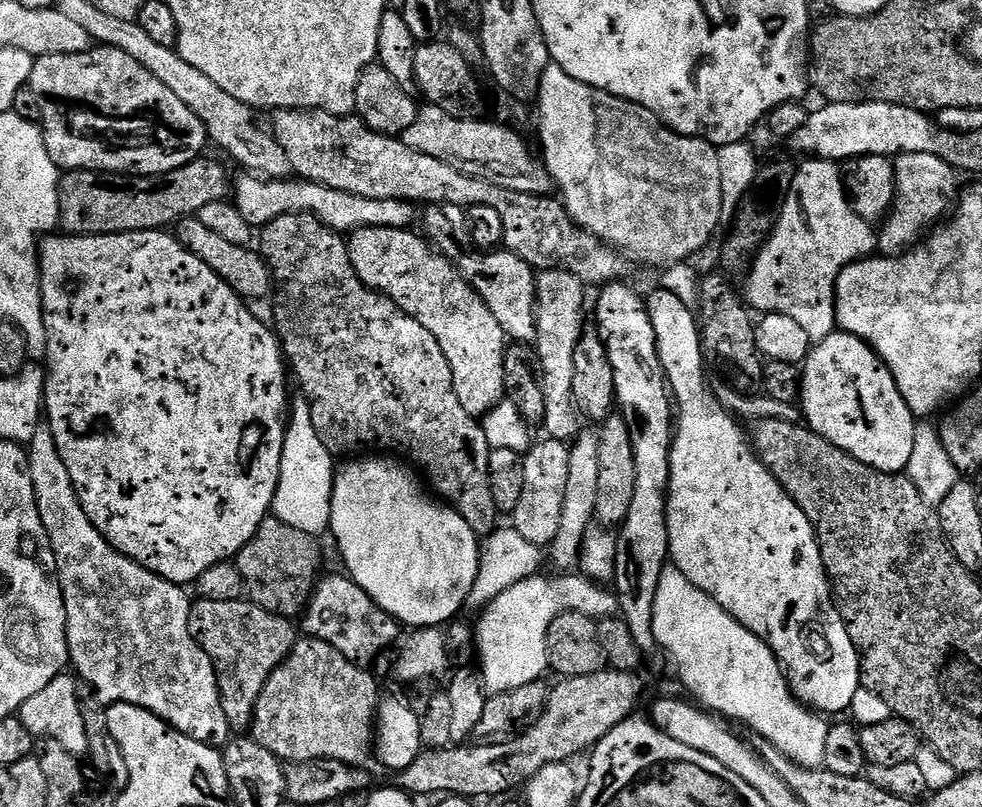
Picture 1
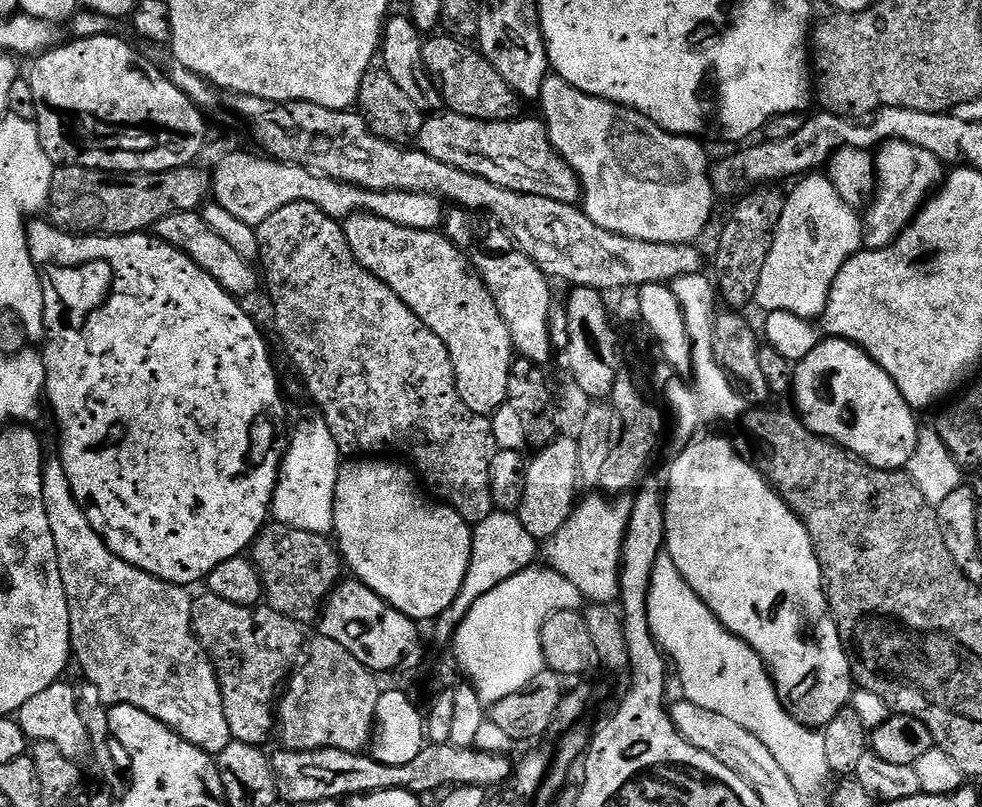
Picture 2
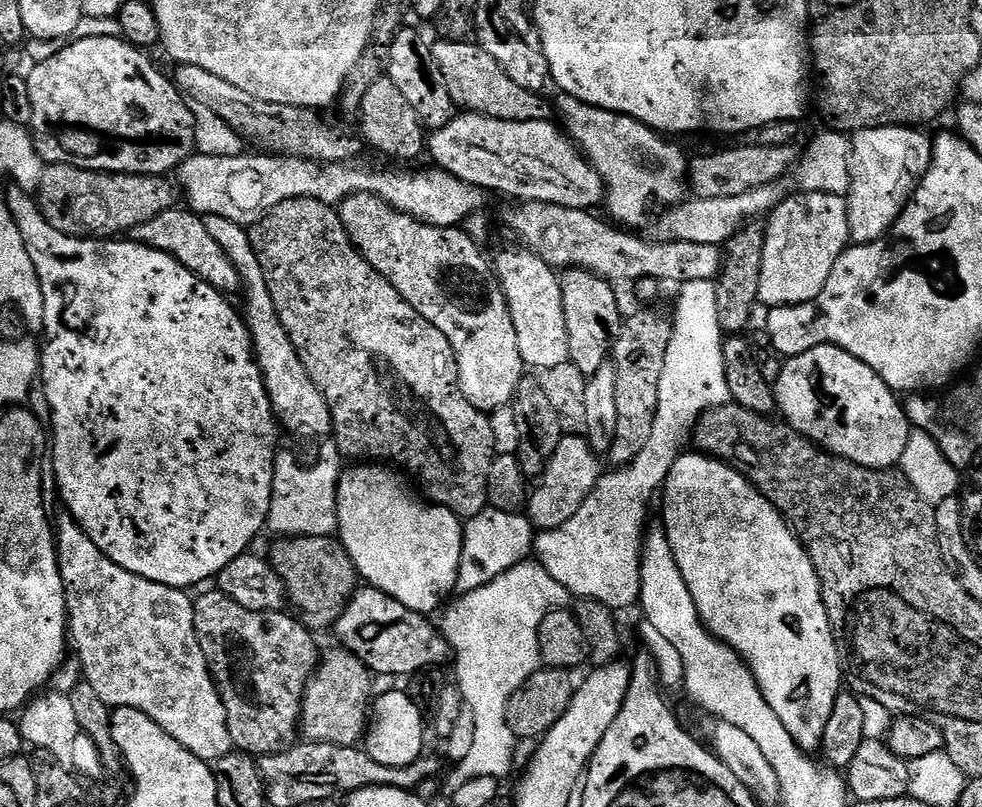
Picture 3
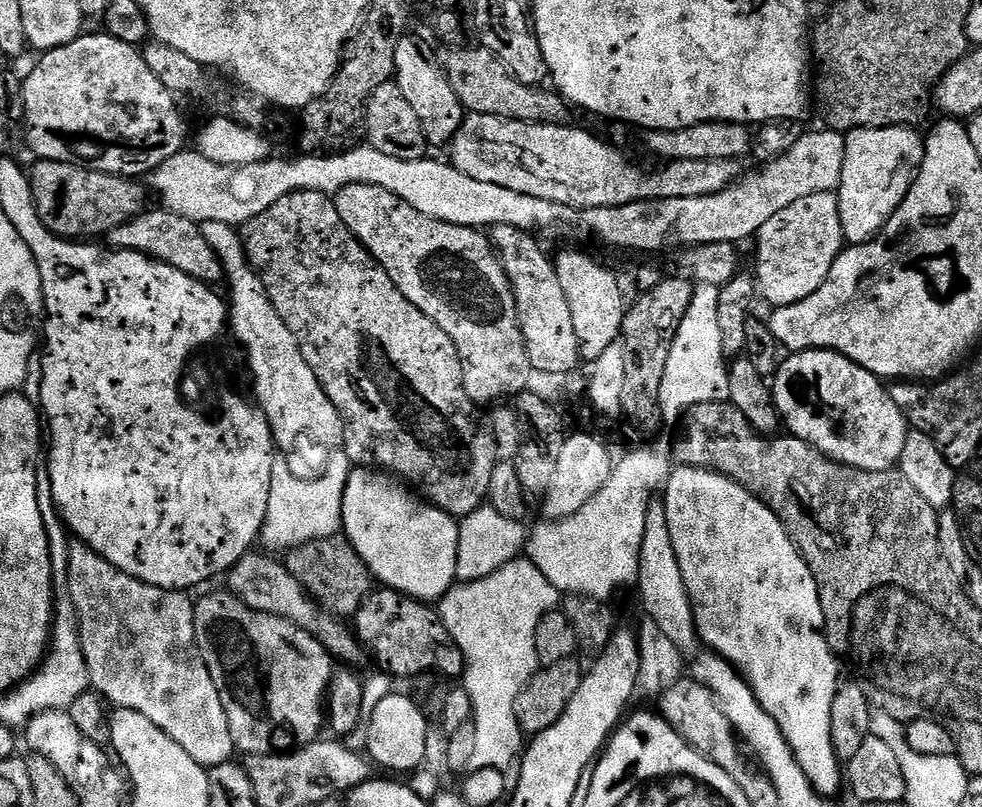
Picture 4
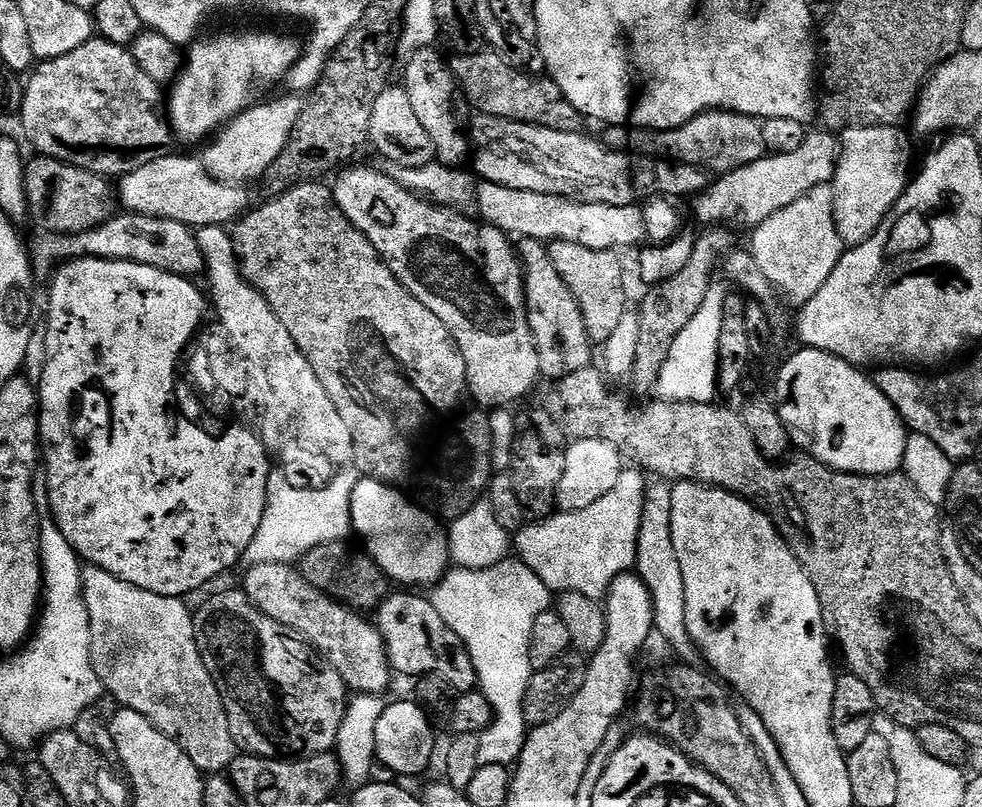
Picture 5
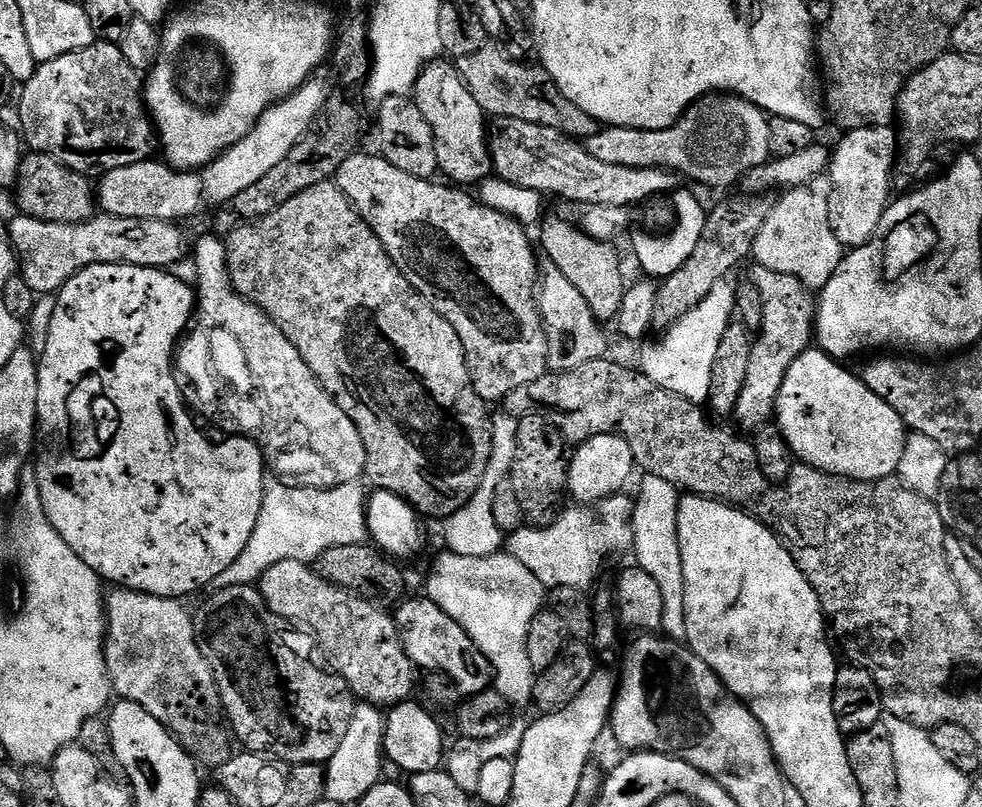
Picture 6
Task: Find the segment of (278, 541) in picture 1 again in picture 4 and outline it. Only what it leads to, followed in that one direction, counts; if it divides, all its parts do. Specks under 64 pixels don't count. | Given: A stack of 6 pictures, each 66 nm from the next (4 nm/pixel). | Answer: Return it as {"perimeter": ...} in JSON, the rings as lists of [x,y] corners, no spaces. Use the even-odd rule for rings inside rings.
{"perimeter":[[[343,534],[299,544],[296,548],[287,549],[286,556],[290,574],[298,578],[306,594],[311,596],[325,612],[337,618],[355,617],[362,602],[374,591],[374,577],[371,570],[358,554],[358,550],[354,550],[352,543]]]}

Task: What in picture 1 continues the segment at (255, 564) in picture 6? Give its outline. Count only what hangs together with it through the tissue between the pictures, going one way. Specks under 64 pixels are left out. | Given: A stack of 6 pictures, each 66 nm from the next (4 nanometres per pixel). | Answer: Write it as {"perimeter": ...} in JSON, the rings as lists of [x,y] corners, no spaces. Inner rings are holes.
{"perimeter":[[[303,398],[293,399],[290,404],[290,415],[284,429],[282,462],[280,477],[276,487],[276,497],[272,500],[272,512],[286,526],[302,530],[302,534],[323,537],[332,527],[332,491],[336,481],[337,469],[332,468],[334,453],[318,438],[314,430],[314,418],[310,414],[308,401]]]}

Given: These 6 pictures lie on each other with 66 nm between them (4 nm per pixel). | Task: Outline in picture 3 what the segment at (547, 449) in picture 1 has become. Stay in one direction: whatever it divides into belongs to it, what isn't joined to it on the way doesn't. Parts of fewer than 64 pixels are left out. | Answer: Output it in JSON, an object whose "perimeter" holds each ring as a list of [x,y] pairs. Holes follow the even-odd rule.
{"perimeter":[[[565,434],[562,442],[558,442],[558,450],[554,450],[546,470],[538,478],[537,484],[540,485],[531,489],[526,515],[533,529],[540,532],[554,530],[577,514],[601,478],[600,460],[601,457],[583,435]]]}

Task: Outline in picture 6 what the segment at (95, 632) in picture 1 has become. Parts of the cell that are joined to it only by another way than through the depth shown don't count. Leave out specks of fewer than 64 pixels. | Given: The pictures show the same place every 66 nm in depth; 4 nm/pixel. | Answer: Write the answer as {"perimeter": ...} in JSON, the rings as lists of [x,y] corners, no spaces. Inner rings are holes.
{"perimeter":[[[112,590],[106,596],[106,627],[104,630],[104,662],[108,671],[111,691],[121,700],[138,702],[184,747],[185,752],[209,770],[222,766],[234,755],[233,737],[224,715],[224,703],[220,701],[218,686],[210,670],[210,662],[202,658],[198,650],[196,631],[192,625],[191,611],[183,608],[179,599],[167,600],[161,596],[151,596],[145,592]]]}

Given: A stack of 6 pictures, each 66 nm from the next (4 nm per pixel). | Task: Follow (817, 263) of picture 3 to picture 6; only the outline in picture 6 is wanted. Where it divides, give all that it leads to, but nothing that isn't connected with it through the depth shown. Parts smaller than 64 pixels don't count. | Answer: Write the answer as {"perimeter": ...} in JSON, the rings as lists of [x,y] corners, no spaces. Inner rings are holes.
{"perimeter":[[[827,175],[814,178],[797,188],[787,189],[779,201],[773,203],[770,214],[752,247],[755,263],[766,266],[778,274],[790,274],[804,283],[805,289],[819,290],[830,282],[838,270],[846,249],[834,238],[830,230],[830,190]]]}

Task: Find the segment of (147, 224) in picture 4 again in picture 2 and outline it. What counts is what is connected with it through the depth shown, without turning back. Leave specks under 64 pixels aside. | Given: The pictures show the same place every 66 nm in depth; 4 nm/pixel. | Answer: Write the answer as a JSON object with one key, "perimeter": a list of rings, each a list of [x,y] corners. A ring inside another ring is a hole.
{"perimeter":[[[199,211],[179,212],[170,214],[170,218],[162,218],[162,222],[156,224],[154,234],[159,240],[164,240],[182,254],[189,256],[197,266],[206,270],[206,274],[210,274],[210,278],[214,278],[214,282],[218,282],[218,286],[222,286],[222,290],[226,290],[231,296],[237,298],[252,296],[256,292],[256,287],[261,287],[262,276],[257,265],[251,260],[242,258],[242,254],[238,254],[238,250],[234,250],[230,242],[225,242],[219,234],[214,234],[214,230],[206,226],[203,215]]]}

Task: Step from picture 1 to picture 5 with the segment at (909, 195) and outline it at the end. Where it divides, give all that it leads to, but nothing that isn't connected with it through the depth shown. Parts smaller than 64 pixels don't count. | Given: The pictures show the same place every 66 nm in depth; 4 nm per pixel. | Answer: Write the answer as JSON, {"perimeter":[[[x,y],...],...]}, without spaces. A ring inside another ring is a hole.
{"perimeter":[[[862,126],[839,133],[840,157],[832,179],[834,222],[845,246],[866,242],[910,183],[908,140],[900,128]]]}

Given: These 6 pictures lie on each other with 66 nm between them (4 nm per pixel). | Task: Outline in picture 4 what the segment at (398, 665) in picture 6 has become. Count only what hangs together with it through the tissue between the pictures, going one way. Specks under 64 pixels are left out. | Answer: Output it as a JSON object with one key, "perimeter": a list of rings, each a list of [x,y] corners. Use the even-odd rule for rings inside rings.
{"perimeter":[[[249,554],[242,557],[235,566],[228,569],[226,573],[227,587],[232,595],[243,602],[247,608],[258,610],[262,614],[274,614],[278,618],[288,620],[294,626],[306,630],[318,642],[322,642],[324,649],[328,651],[337,661],[345,660],[345,665],[356,666],[362,653],[362,645],[356,639],[356,633],[351,627],[348,628],[343,619],[337,618],[324,611],[311,596],[306,594],[306,590],[290,574],[287,563],[275,560],[275,555],[256,556]]]}

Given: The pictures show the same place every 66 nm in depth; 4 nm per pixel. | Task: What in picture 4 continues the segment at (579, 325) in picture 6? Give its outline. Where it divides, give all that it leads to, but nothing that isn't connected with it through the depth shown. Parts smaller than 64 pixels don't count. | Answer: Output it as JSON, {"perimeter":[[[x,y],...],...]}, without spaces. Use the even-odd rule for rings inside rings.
{"perimeter":[[[495,224],[490,229],[492,246],[500,257],[500,265],[508,275],[508,281],[512,283],[518,322],[532,369],[547,373],[577,371],[581,358],[578,334],[574,334],[574,318],[570,318],[570,306],[566,306],[562,286],[558,286],[553,257],[544,253],[536,238],[533,233],[518,230],[518,226]]]}

